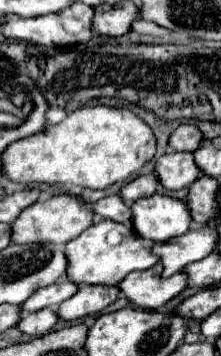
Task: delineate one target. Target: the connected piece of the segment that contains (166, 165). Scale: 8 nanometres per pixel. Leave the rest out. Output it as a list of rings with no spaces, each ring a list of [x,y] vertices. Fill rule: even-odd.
[[[168,152],[156,162],[156,176],[166,190],[182,190],[200,174],[192,152]]]

